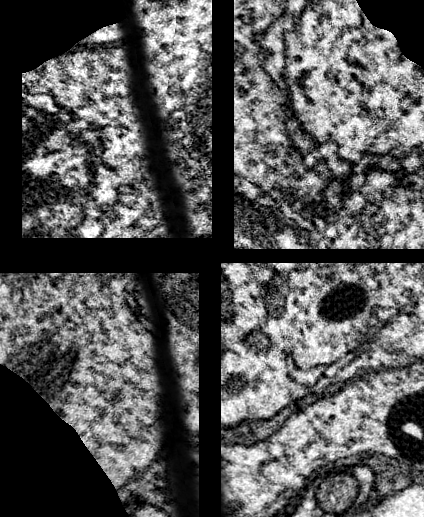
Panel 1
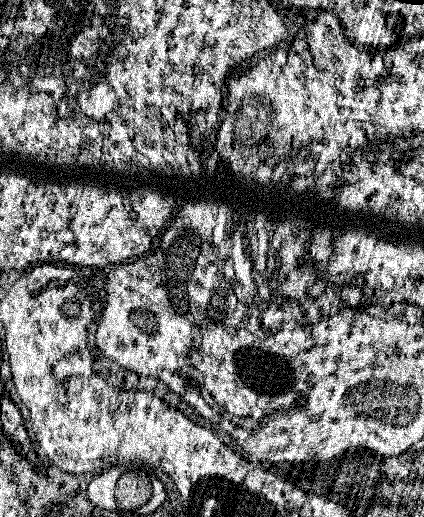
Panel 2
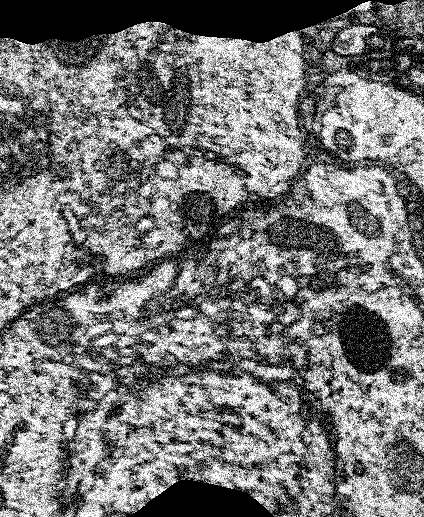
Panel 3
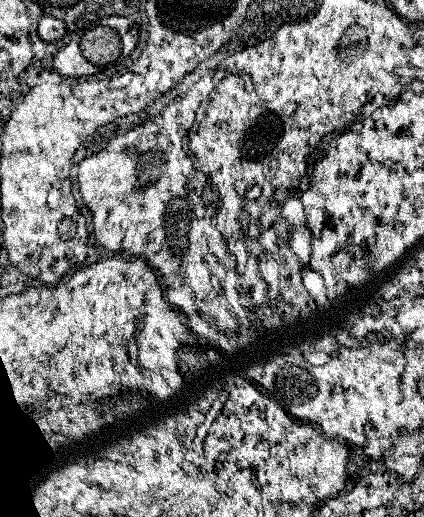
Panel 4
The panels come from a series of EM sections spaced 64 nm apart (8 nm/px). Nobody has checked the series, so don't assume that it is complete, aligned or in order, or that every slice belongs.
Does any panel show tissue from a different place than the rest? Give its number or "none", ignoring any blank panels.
none

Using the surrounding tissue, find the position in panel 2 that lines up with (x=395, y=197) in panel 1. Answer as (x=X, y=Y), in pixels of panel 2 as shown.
(x=355, y=312)

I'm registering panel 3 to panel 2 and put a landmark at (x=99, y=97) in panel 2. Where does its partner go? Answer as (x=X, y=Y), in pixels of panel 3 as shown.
(x=66, y=172)

